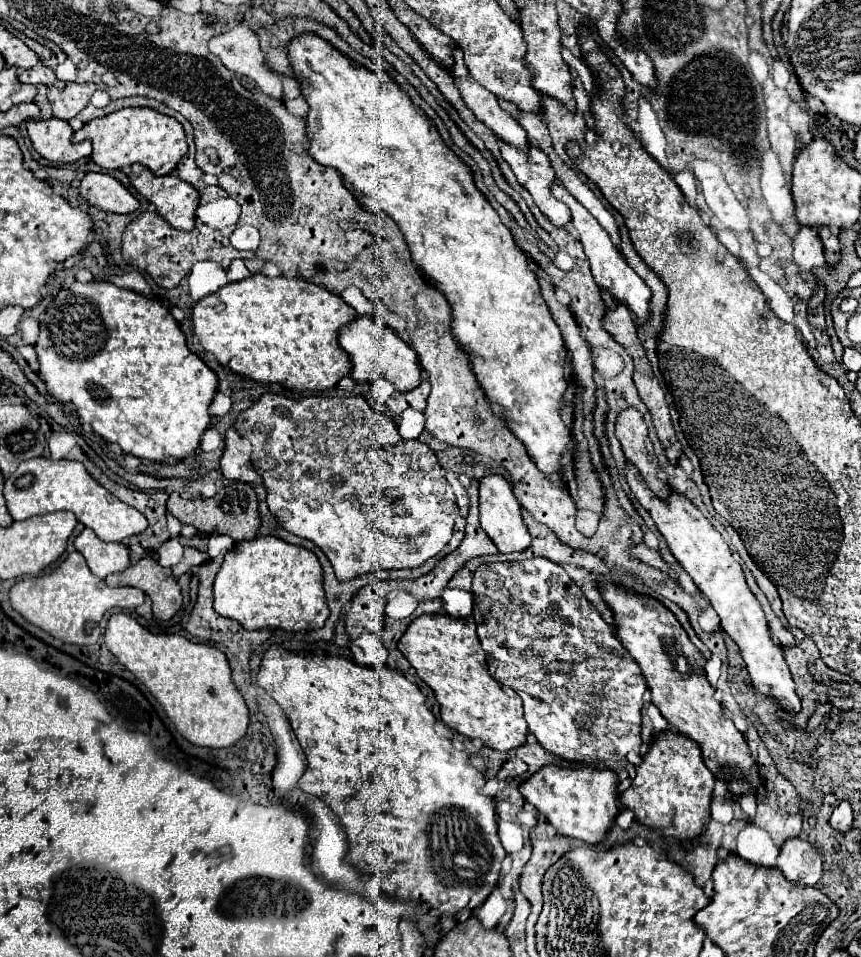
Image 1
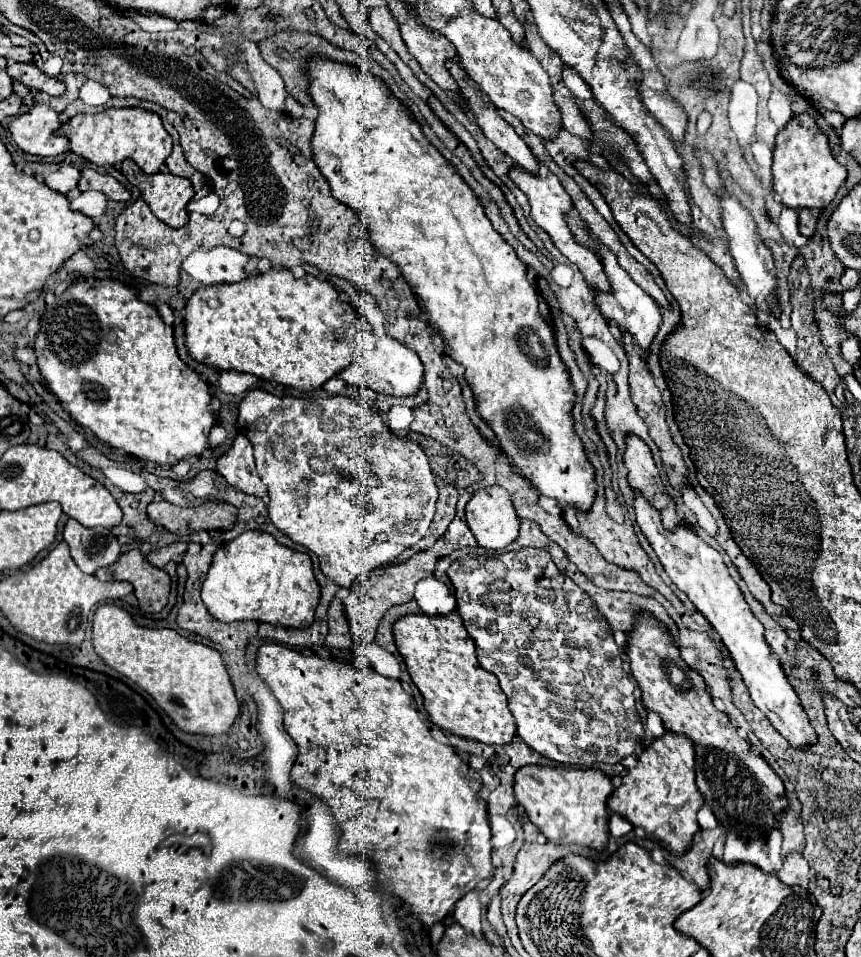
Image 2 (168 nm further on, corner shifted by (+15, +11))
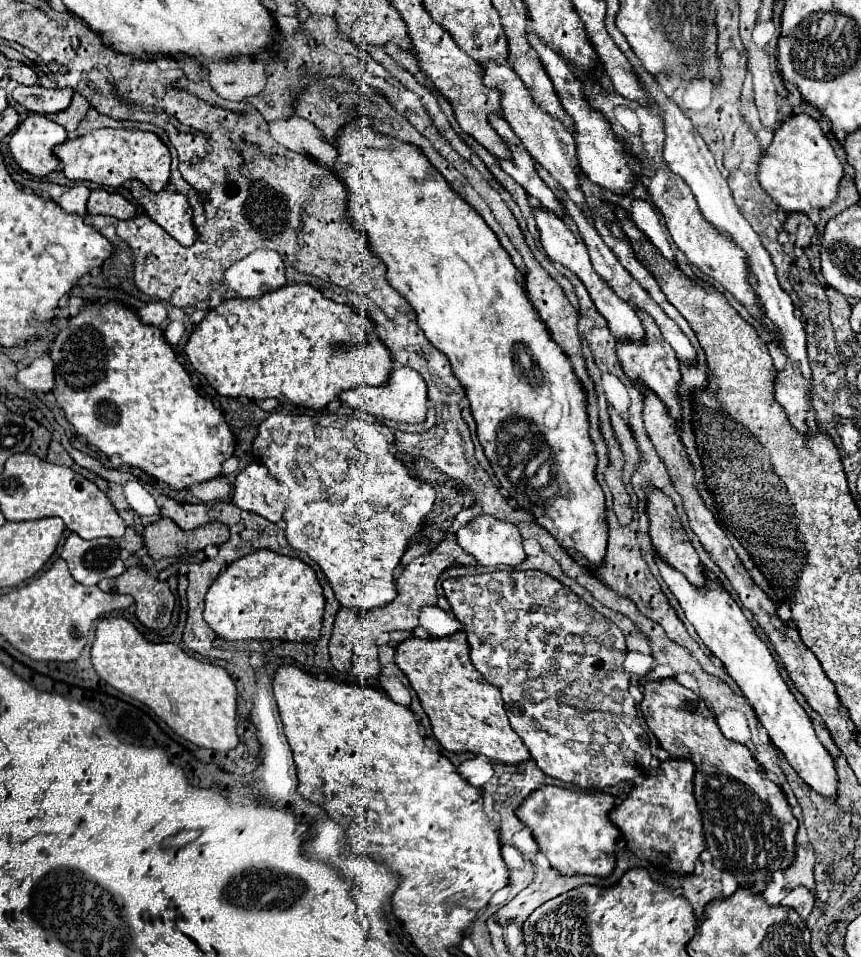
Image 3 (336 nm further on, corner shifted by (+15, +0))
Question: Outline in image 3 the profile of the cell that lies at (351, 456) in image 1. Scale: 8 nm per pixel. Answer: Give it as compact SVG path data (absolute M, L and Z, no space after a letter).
M272 412L260 423L252 453L258 463L266 465L290 489L284 511L288 543L308 553L320 565L340 605L372 611L394 601L394 569L400 565L408 539L422 527L424 515L430 513L436 493L430 485L412 477L410 469L392 455L384 433L372 423L346 415L310 417Z

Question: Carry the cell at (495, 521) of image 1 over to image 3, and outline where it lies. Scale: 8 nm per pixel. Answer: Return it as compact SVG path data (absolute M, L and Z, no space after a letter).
M482 515L456 533L456 543L484 567L516 567L526 559L522 537L508 521Z

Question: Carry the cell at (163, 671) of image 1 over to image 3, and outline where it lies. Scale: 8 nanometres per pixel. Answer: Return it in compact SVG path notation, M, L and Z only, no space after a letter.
M106 617L98 623L92 643L92 665L110 687L148 705L186 741L214 751L228 751L240 743L236 735L238 693L222 667L202 663L174 643L150 643L122 617Z

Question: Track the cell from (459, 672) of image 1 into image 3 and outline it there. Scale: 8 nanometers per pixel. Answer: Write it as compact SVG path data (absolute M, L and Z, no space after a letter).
M464 631L436 639L410 637L396 647L394 663L418 693L420 703L430 717L432 733L446 751L480 753L504 765L516 765L530 759L528 747L522 745L508 723L500 691L484 681L482 673L472 665Z

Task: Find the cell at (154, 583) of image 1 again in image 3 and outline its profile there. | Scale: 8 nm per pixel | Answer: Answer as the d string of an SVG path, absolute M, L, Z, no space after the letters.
M130 567L120 577L100 581L98 587L106 593L132 595L136 603L136 617L144 627L164 629L170 625L174 595L166 581L150 577L142 567Z

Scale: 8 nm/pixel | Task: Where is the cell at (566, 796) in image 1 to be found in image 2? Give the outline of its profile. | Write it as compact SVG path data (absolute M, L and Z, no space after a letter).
M524 766L516 772L516 802L526 810L528 818L540 832L556 844L582 844L594 850L606 848L608 842L608 796L614 786L598 768L556 768L556 766Z

